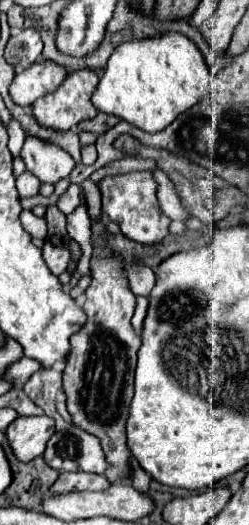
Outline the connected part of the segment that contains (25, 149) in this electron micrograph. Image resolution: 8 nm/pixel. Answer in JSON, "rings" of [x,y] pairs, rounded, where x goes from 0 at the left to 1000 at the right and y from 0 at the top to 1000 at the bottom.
{"rings":[[[104,263],[88,278],[88,305],[104,324],[120,324],[161,347],[225,350],[249,339],[273,339],[297,324],[297,305],[273,290],[217,274],[177,274],[153,263]]]}

